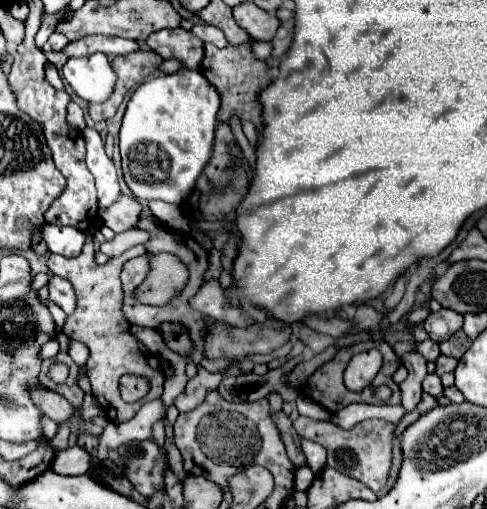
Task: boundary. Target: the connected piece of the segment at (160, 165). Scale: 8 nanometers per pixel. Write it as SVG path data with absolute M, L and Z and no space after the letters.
M182 68L176 74L158 74L136 88L122 118L120 156L122 156L124 180L138 200L158 198L164 202L178 204L190 194L196 178L200 176L212 154L218 110L220 110L218 92L198 70Z

